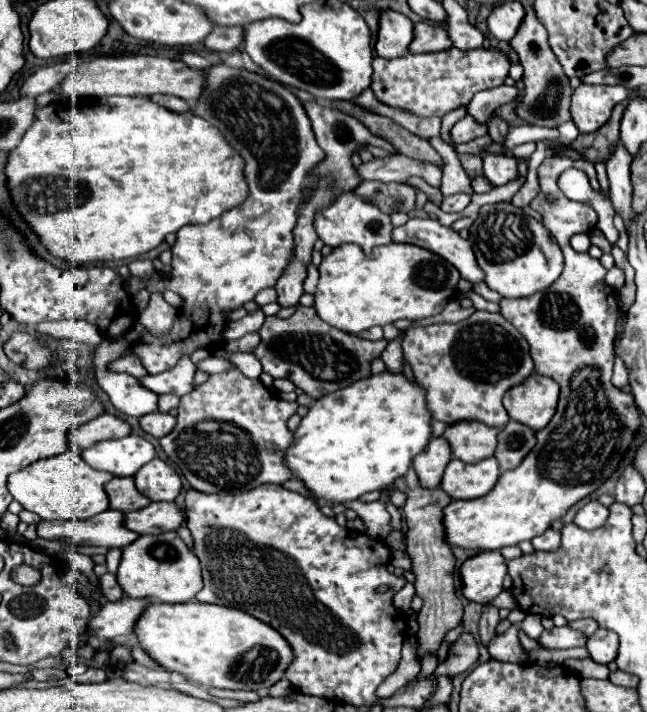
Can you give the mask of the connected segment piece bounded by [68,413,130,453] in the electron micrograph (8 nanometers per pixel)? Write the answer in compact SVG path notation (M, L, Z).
M102 413L100 417L72 429L68 435L68 441L70 441L70 449L74 453L82 453L84 449L88 449L104 439L118 439L124 435L130 435L130 425L120 421L114 415Z

